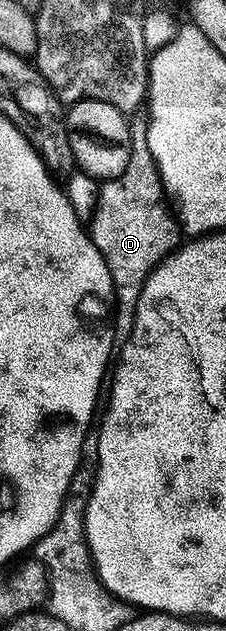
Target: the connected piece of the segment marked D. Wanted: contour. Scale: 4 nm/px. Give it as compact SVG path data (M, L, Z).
M136 111L130 117L129 166L125 166L125 170L116 180L106 181L102 185L103 193L100 194L96 204L94 201L89 221L90 235L101 250L101 254L109 266L109 274L115 283L113 336L119 342L126 340L131 332L135 321L135 307L143 289L143 281L168 254L175 251L180 243L179 236L181 237L178 219L173 215L172 209L165 199L163 179L159 176L155 159L149 150L148 123L149 116L146 111Z

